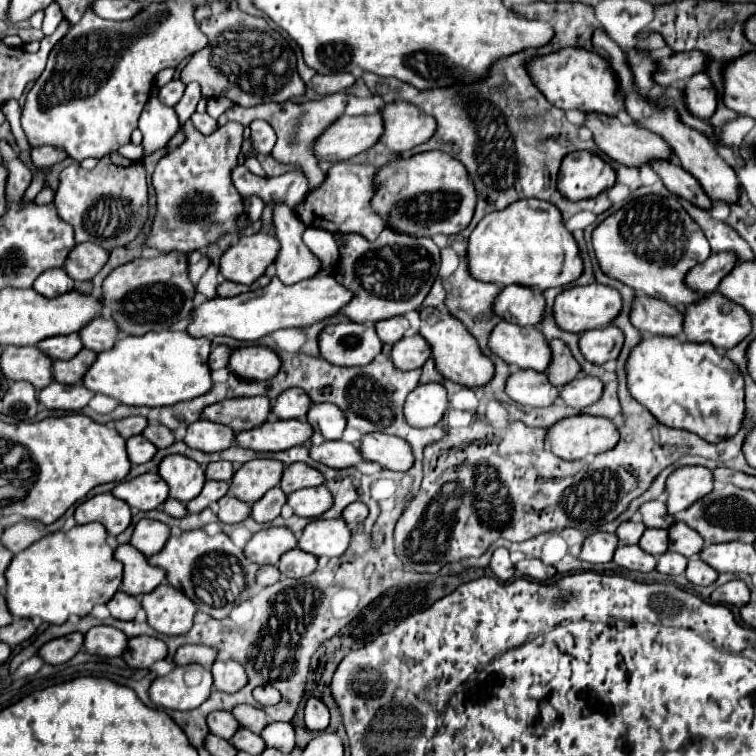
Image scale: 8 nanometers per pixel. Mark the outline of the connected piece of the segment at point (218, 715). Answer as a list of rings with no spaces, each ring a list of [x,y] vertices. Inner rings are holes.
[[[212,712],[212,716],[208,716],[208,728],[212,734],[230,740],[240,728],[240,722],[232,716],[232,712]]]

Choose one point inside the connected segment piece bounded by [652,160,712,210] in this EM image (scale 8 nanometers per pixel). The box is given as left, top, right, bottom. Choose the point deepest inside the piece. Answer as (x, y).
(676, 179)

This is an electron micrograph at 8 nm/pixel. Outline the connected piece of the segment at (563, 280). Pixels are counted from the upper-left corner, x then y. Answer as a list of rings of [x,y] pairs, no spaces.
[[[524,198],[500,212],[484,216],[468,244],[470,274],[500,286],[528,286],[538,290],[562,288],[582,276],[584,264],[574,236],[566,230],[560,210],[544,200]]]

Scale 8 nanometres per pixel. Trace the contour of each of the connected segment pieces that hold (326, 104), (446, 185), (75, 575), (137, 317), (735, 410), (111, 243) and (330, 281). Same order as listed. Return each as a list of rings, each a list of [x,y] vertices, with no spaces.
[[[332,94],[332,96],[324,96],[320,100],[314,100],[314,102],[304,102],[304,104],[284,104],[284,106],[278,106],[276,108],[276,102],[268,102],[268,104],[258,104],[258,106],[252,106],[252,108],[242,108],[242,106],[234,106],[232,110],[224,112],[220,118],[218,118],[218,126],[224,126],[228,120],[236,120],[240,122],[242,126],[248,126],[252,120],[266,120],[276,136],[278,136],[278,142],[272,150],[272,156],[278,160],[278,162],[284,162],[284,164],[294,164],[298,168],[302,168],[308,176],[308,182],[310,182],[310,188],[318,188],[326,174],[322,172],[320,164],[318,164],[318,158],[314,156],[314,142],[322,136],[322,132],[340,118],[340,114],[344,114],[344,108],[346,108],[346,94]]]
[[[440,150],[422,152],[408,160],[402,158],[382,166],[376,176],[376,186],[376,204],[372,204],[372,208],[380,212],[380,216],[392,230],[404,234],[450,236],[462,232],[474,216],[476,190],[468,178],[464,164]]]
[[[90,522],[84,526],[74,526],[68,532],[48,534],[42,540],[34,542],[24,552],[16,554],[6,572],[8,580],[6,602],[10,612],[16,618],[40,618],[42,622],[48,624],[64,624],[70,614],[84,618],[100,600],[104,604],[110,602],[122,584],[122,564],[114,560],[114,548],[106,542],[106,538],[108,538],[106,528],[98,522]]]
[[[172,250],[154,258],[138,258],[110,272],[102,286],[104,306],[126,334],[142,336],[150,330],[166,330],[194,310],[196,286],[188,278],[188,256]]]
[[[670,336],[644,338],[626,362],[628,390],[660,424],[680,428],[706,442],[734,438],[746,418],[744,378],[740,368],[704,342],[688,342]]]
[[[112,152],[104,156],[94,170],[86,170],[80,164],[66,166],[60,172],[54,204],[58,216],[74,228],[78,244],[90,240],[106,250],[126,246],[140,234],[148,220],[148,186],[144,164]]]
[[[322,270],[320,274],[302,280],[294,286],[282,284],[276,276],[266,288],[240,294],[236,298],[214,298],[196,308],[194,322],[188,326],[190,336],[230,336],[236,340],[258,340],[282,328],[308,328],[338,314],[352,300],[352,292],[336,282],[334,274]]]

